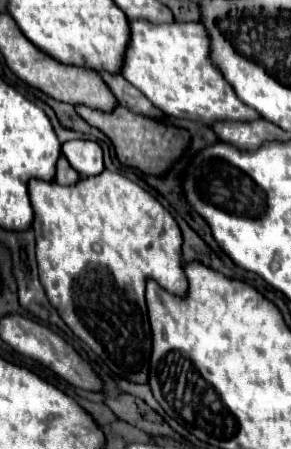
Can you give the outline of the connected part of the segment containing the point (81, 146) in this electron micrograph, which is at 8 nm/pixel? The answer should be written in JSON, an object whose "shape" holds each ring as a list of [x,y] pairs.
{"shape":[[[68,141],[62,145],[62,153],[82,177],[100,175],[104,171],[102,147],[96,141]]]}

